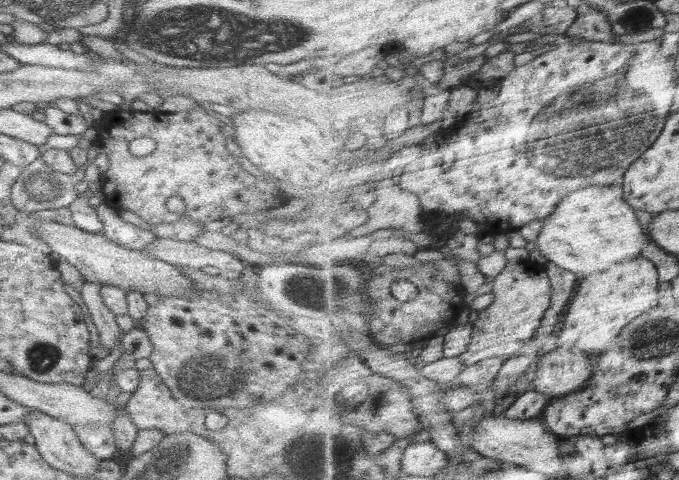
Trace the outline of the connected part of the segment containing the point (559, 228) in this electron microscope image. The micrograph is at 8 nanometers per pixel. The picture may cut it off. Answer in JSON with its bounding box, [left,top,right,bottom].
[536,185,654,276]

